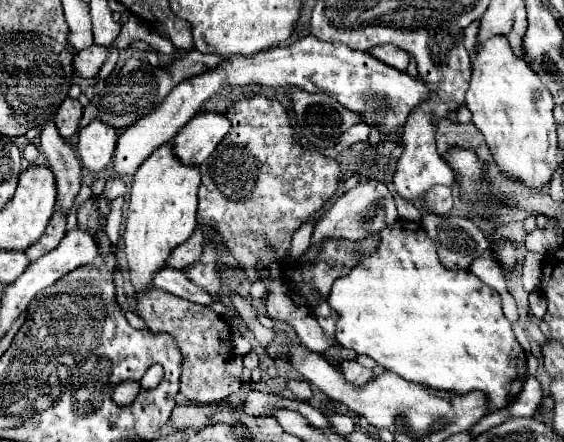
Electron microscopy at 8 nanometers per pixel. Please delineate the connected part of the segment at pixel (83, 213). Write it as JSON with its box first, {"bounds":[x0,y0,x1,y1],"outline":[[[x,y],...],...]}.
{"bounds":[76,199,100,237],"outline":[[[92,199],[84,201],[78,207],[76,217],[78,217],[78,227],[88,229],[88,233],[92,233],[92,237],[96,237],[96,233],[100,231],[100,213],[98,213],[98,207],[92,205]]]}

